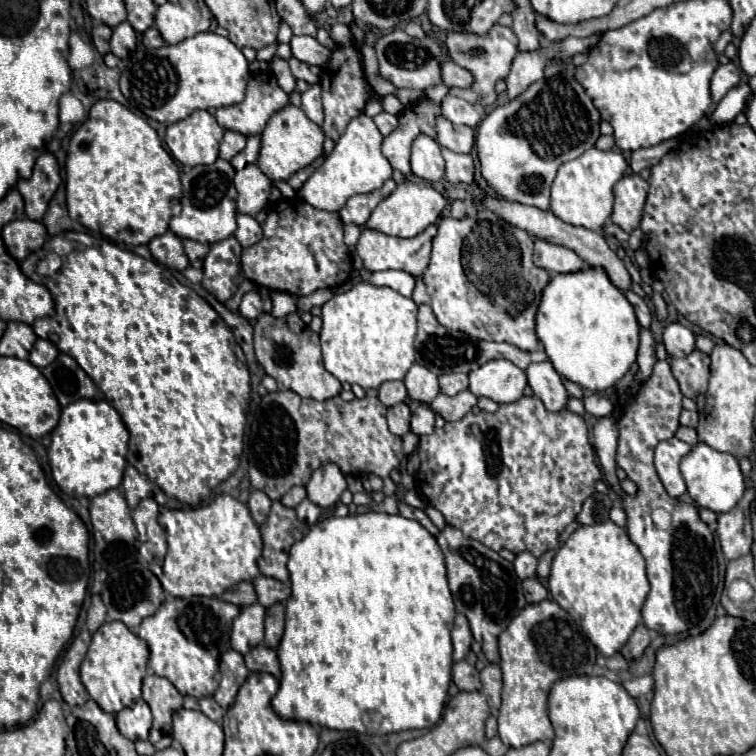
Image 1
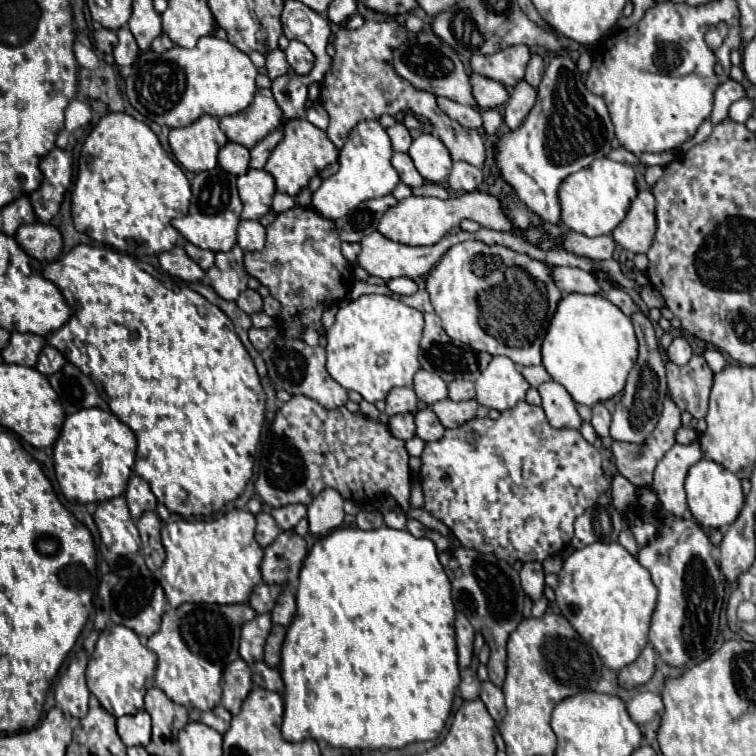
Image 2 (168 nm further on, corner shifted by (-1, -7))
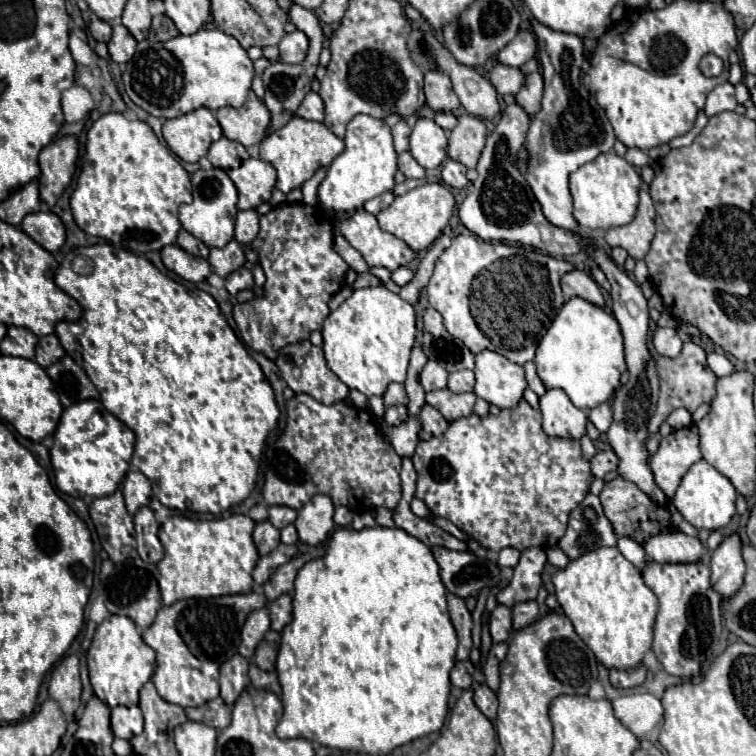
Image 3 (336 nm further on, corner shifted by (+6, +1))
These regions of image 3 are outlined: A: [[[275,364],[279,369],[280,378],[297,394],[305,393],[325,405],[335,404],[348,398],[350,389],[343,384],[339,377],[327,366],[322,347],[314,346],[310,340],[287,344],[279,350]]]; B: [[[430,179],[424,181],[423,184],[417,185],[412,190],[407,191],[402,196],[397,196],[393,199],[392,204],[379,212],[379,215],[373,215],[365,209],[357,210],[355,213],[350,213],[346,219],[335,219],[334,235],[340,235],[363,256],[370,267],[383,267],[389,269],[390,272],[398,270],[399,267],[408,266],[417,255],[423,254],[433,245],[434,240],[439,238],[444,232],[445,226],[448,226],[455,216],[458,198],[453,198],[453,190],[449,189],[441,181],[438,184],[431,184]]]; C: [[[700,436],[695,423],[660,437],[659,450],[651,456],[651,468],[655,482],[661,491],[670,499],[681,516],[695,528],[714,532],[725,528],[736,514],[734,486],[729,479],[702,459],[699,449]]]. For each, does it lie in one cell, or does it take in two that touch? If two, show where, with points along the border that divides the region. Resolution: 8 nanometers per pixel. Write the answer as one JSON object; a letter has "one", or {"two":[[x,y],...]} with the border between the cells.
{"A":"one","B":{"two":[[376,215],[378,225],[382,229],[402,239],[418,254]]},"C":{"two":[[702,459],[696,461],[684,473],[672,495],[672,499]]}}

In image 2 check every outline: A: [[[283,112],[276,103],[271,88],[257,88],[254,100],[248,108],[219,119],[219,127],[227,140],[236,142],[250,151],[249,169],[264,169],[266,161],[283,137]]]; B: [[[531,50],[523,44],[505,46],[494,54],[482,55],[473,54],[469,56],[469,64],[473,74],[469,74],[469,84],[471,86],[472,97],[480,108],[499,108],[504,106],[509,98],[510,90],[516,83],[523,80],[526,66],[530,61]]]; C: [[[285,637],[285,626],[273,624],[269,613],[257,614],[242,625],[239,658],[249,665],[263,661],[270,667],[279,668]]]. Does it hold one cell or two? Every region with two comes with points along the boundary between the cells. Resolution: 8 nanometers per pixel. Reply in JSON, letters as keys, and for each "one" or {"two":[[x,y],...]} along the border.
{"A":{"two":[[282,127],[277,127],[249,149]]},"B":{"two":[[474,73],[480,73],[499,81],[509,90]]},"C":{"two":[[273,624],[262,647],[263,660]]}}

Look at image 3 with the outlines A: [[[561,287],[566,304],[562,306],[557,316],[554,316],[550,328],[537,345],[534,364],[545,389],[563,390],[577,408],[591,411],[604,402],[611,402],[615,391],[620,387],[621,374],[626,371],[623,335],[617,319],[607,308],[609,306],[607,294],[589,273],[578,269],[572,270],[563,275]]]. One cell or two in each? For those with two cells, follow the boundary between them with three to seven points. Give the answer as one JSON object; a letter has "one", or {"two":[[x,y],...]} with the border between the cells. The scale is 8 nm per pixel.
{"A":{"two":[[566,299],[582,297],[590,303],[606,307]]}}

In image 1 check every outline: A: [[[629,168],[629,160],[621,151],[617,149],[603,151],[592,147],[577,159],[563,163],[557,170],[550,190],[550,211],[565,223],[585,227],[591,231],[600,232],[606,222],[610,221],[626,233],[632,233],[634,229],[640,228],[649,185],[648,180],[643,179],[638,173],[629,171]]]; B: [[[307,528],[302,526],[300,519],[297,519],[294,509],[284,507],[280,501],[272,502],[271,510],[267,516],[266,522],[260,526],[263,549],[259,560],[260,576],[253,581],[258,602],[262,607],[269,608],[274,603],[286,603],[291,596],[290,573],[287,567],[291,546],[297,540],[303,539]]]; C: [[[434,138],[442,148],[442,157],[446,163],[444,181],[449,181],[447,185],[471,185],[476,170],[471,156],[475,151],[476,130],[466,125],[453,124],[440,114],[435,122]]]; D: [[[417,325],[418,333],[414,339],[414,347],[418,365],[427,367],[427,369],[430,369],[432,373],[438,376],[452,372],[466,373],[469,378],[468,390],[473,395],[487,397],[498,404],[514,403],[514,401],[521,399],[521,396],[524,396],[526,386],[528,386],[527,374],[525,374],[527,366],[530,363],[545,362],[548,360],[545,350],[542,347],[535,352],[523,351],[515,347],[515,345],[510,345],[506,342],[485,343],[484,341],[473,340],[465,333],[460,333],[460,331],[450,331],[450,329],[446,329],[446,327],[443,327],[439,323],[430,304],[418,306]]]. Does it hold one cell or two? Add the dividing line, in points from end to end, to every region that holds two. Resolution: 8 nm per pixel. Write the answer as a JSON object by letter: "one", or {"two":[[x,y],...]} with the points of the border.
{"A":{"two":[[629,172],[613,186],[614,201],[609,220]]},"B":{"two":[[261,574],[275,578],[289,585]]},"C":{"two":[[442,148],[445,147],[455,152],[470,154]]},"D":{"two":[[524,370],[508,358],[500,357],[487,360],[467,373]]}}

